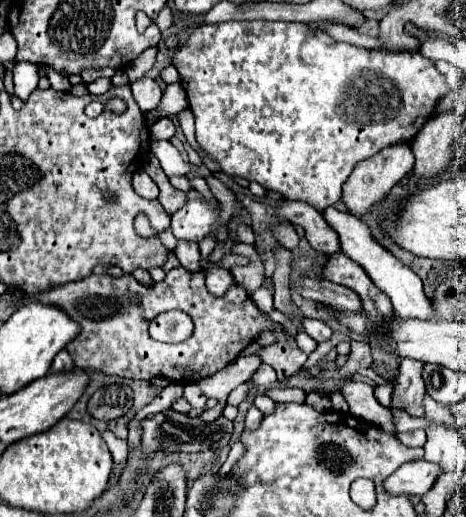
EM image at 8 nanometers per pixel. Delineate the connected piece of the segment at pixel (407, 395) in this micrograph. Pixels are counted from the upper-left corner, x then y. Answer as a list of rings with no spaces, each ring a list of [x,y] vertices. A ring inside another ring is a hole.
[[[402,358],[398,384],[394,386],[390,408],[404,410],[412,418],[420,418],[424,414],[424,406],[422,406],[424,396],[426,396],[426,388],[422,380],[422,362]]]

